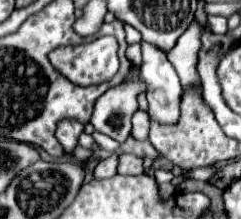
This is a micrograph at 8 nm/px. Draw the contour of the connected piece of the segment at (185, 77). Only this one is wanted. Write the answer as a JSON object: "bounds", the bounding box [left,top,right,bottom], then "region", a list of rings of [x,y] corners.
{"bounds":[168,23,200,87],"region":[[[192,23],[190,29],[178,39],[178,43],[168,51],[168,59],[174,65],[174,69],[180,75],[182,87],[200,85],[200,77],[196,73],[196,57],[198,57],[198,45],[200,45],[200,33],[198,23]]]}

